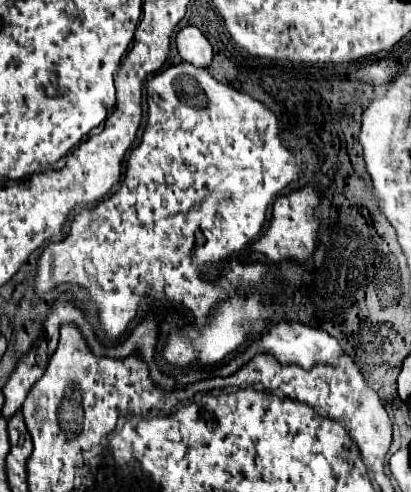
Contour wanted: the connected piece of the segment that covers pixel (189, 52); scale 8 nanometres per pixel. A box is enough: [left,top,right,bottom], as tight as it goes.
[177,27,213,67]

